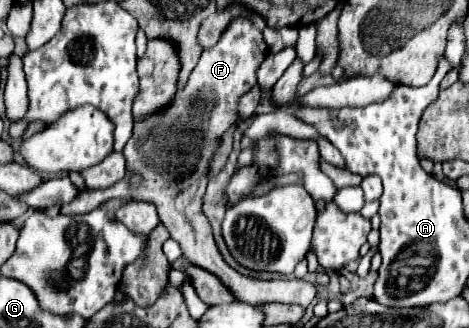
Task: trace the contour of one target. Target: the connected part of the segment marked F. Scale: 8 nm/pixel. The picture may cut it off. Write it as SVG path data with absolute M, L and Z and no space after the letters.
M235 19L221 35L219 43L201 53L201 59L197 67L191 71L185 89L177 91L171 107L159 115L149 117L147 121L135 119L133 137L127 141L123 149L123 155L127 159L127 177L109 189L85 189L85 193L81 193L73 203L61 209L61 215L89 213L111 197L127 197L131 173L133 171L141 173L145 181L139 189L131 191L133 199L155 203L163 225L167 227L171 237L181 245L183 257L189 263L215 273L243 303L259 305L259 303L277 301L277 303L297 303L301 307L307 307L317 293L317 287L313 283L307 283L303 279L265 281L251 275L241 275L239 271L231 269L223 259L221 251L217 249L213 229L203 213L209 157L217 147L219 137L237 121L235 103L243 93L247 93L257 83L255 71L265 57L267 57L267 45L263 41L263 35L247 19Z

